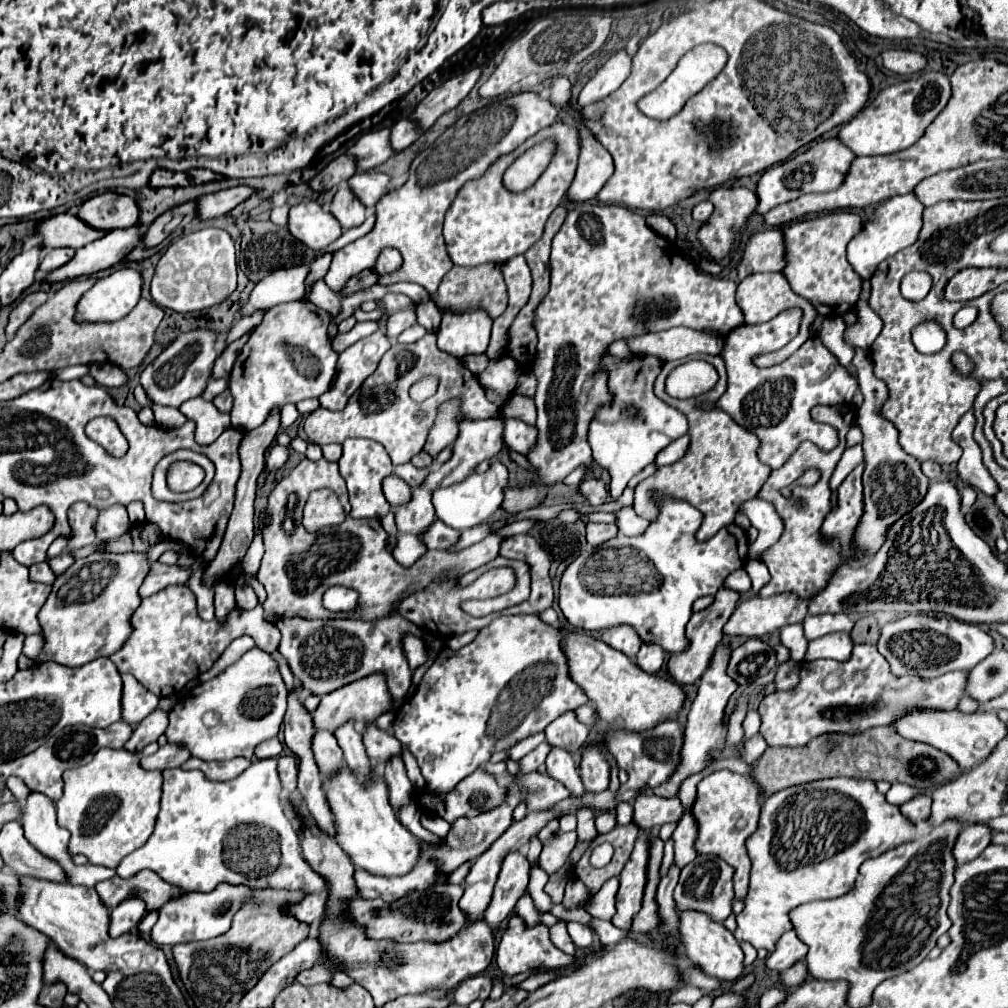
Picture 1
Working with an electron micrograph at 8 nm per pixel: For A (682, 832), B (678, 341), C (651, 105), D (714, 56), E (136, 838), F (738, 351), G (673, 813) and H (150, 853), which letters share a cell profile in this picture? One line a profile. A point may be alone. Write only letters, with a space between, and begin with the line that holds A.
A
B
C D
E
F
G
H

